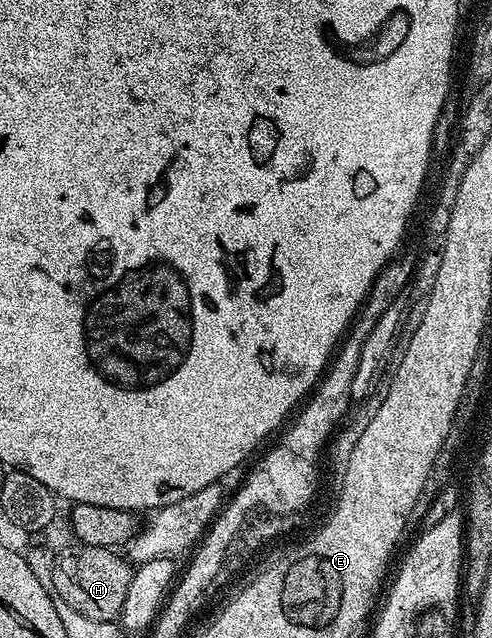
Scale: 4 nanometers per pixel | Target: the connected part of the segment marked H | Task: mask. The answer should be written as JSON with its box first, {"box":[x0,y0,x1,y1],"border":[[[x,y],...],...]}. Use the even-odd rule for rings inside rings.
{"box":[53,543,133,622],"border":[[[79,543],[73,546],[73,549],[60,549],[56,553],[53,583],[58,595],[88,619],[115,622],[122,611],[122,603],[126,603],[126,591],[130,591],[133,566],[115,548]]]}

